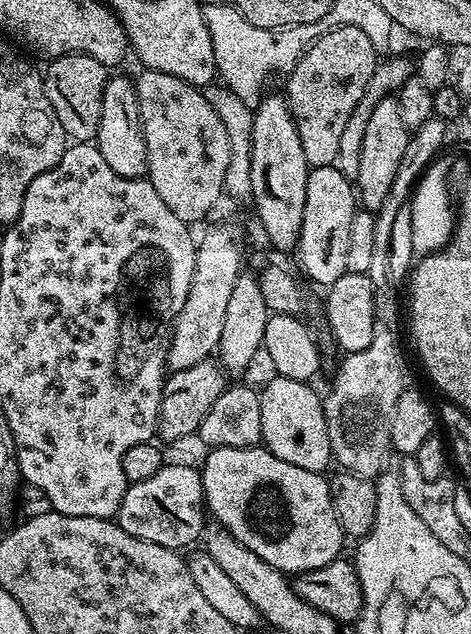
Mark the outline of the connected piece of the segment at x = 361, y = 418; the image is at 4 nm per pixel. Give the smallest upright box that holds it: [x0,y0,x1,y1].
[322,194,409,479]

